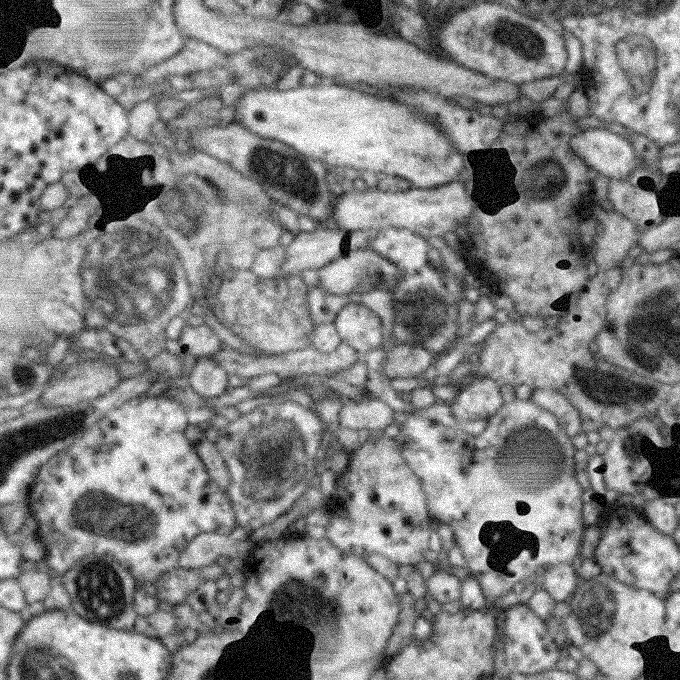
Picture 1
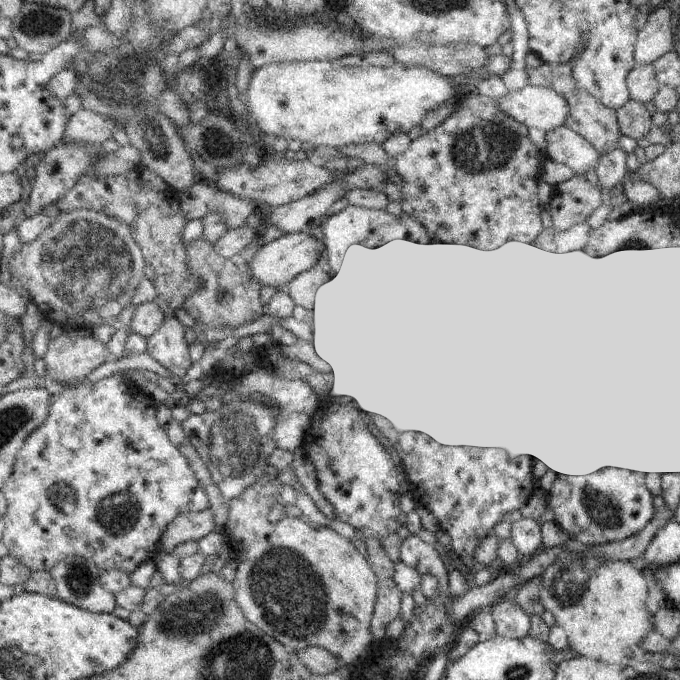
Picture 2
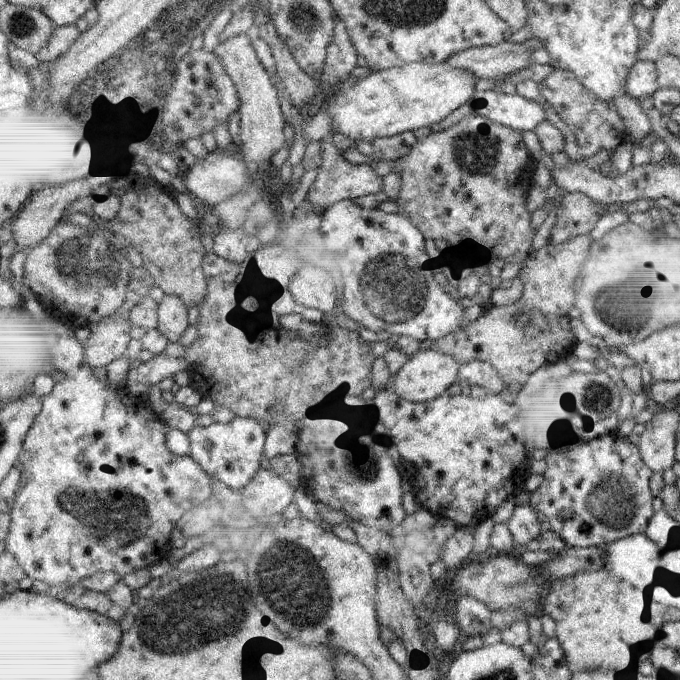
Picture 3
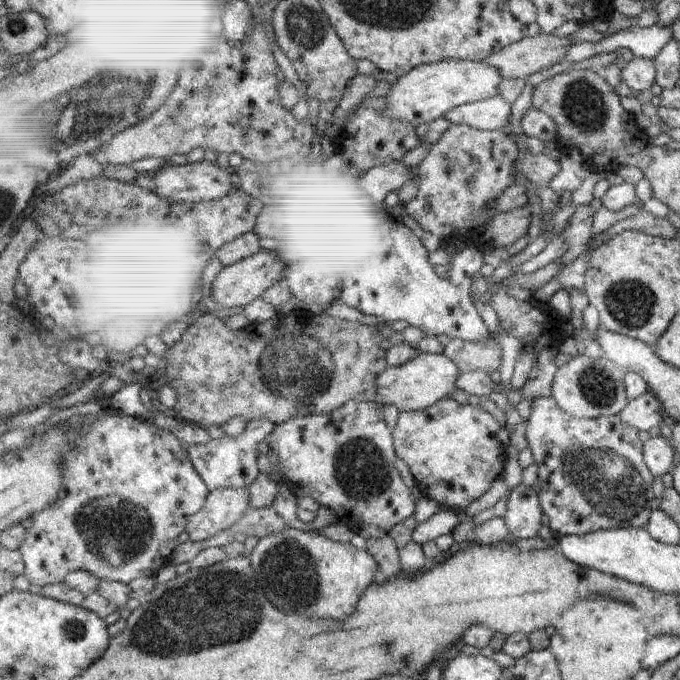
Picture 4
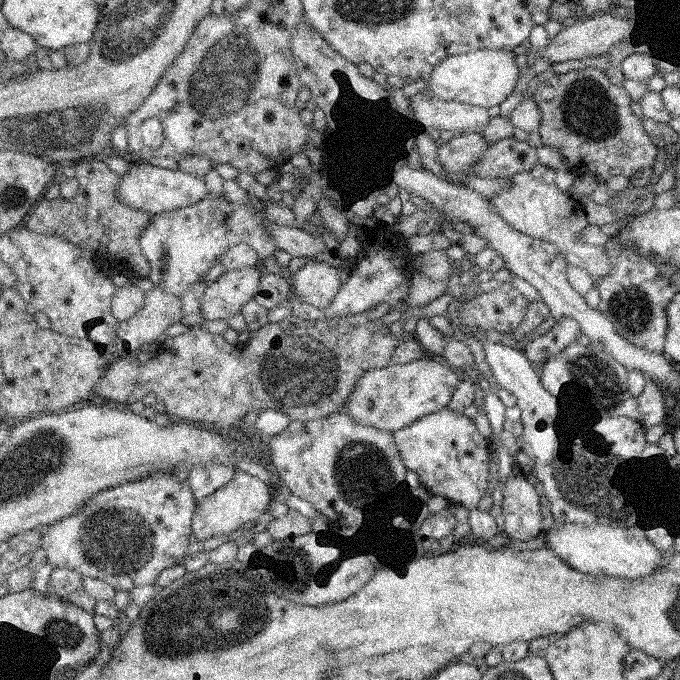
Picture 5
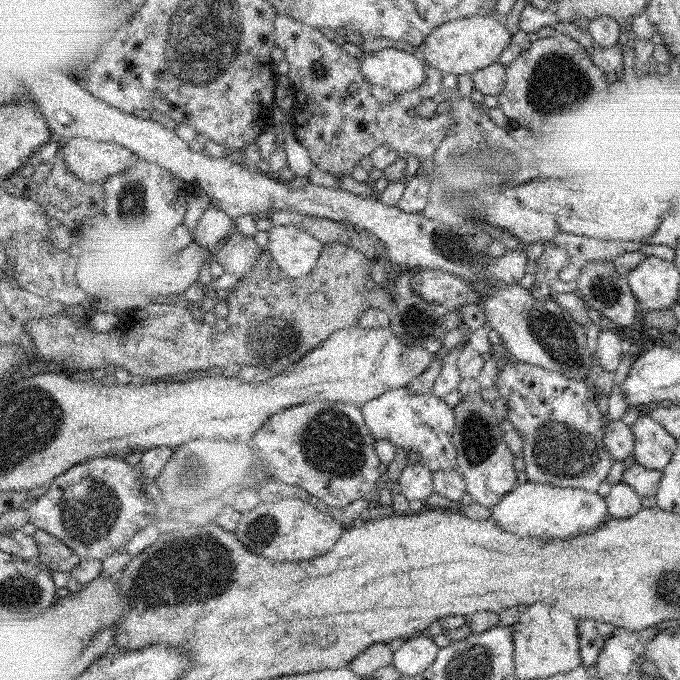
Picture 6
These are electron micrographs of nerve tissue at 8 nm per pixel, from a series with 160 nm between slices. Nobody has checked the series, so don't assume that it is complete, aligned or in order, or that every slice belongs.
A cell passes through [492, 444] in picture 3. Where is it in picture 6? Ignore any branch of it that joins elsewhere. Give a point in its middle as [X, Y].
[423, 423]

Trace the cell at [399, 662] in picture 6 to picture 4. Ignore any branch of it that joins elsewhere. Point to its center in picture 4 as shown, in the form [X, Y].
[474, 678]

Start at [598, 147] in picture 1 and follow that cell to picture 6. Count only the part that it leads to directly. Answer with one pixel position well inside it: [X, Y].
[401, 71]

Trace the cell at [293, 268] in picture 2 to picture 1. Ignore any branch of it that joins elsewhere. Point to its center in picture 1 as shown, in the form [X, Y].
[360, 272]

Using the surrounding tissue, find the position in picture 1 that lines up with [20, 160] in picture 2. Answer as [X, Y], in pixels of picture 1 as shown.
[70, 171]

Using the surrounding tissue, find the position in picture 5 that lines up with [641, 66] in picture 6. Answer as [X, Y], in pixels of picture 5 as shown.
[670, 101]

